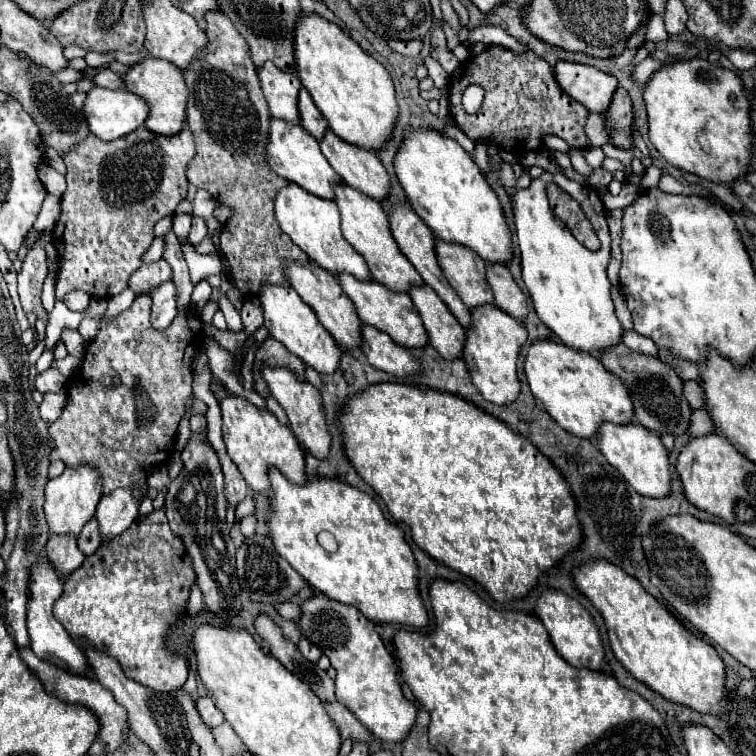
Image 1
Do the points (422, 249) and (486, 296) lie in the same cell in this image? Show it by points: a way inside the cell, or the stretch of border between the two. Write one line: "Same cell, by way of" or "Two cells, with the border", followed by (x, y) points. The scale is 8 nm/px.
Two cells, with the border (436, 238), (434, 245), (439, 266), (443, 270), (443, 274), (445, 274), (449, 284), (457, 291), (461, 300), (472, 311)

